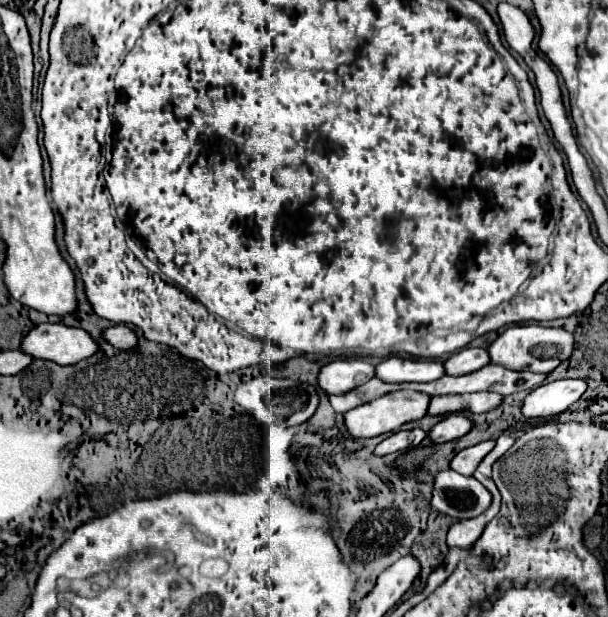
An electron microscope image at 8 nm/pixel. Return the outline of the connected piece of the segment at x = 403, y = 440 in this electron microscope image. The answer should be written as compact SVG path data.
M412 429L412 431L398 431L392 433L390 437L386 437L382 443L376 445L376 455L388 455L388 453L396 453L402 449L410 449L420 445L420 441L426 437L426 433L422 429Z

